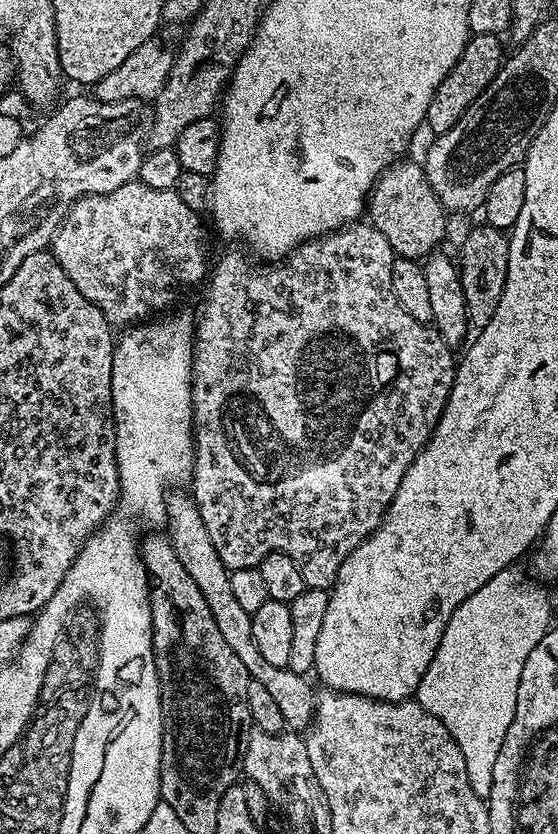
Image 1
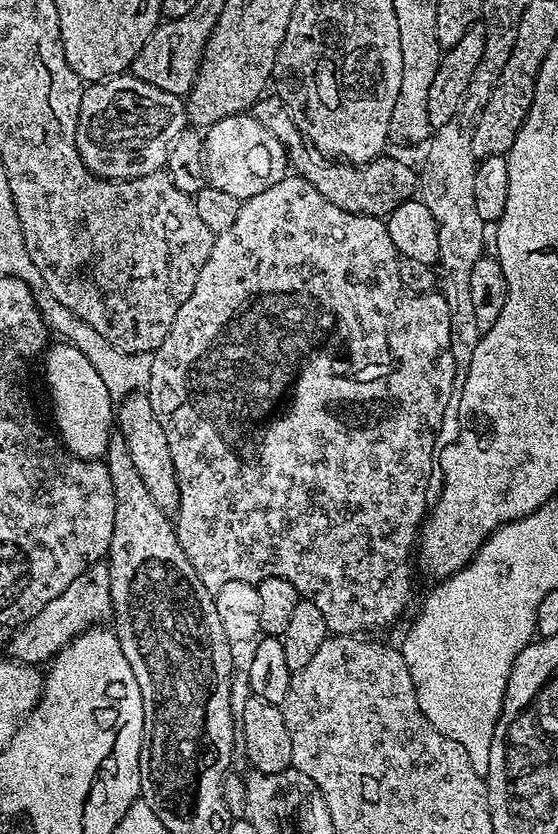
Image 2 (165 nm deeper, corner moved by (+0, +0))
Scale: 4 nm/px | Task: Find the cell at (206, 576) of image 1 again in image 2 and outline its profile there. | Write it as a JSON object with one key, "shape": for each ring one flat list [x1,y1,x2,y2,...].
{"shape":[[134,391,120,400,114,420,118,426,120,423,118,434,130,449,134,467,138,469,142,482,146,482,146,490,150,490,150,498,158,502,162,511,175,513,180,507,180,491,176,481,174,458,170,458,170,442,166,442,166,430,162,430,162,425,158,423,158,414,154,414,154,406,150,406,147,391]]}

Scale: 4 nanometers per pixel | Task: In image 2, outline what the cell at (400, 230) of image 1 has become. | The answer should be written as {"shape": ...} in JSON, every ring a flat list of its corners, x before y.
{"shape":[[274,92,259,98,252,105,250,115,284,144,291,171,306,182,310,182,310,186,314,186,314,190,318,190,322,198,334,202,334,206,342,210,363,216,386,218,395,208,402,206,402,202,417,195,417,169,415,172,410,165,395,160,394,157,388,156,389,154,381,154,369,164,329,162,329,159,317,151,314,145,308,143,304,135,294,126,289,111,284,107,280,96]]}

